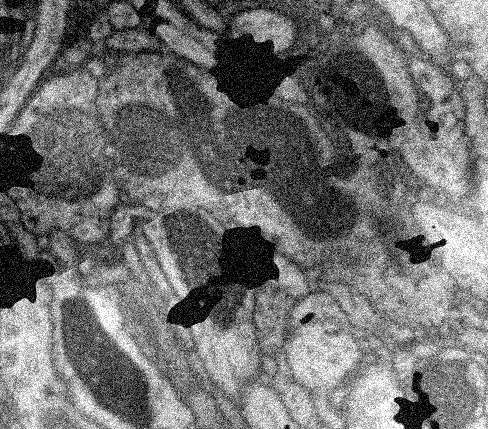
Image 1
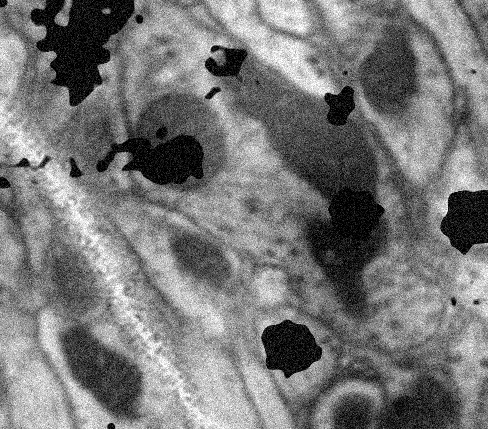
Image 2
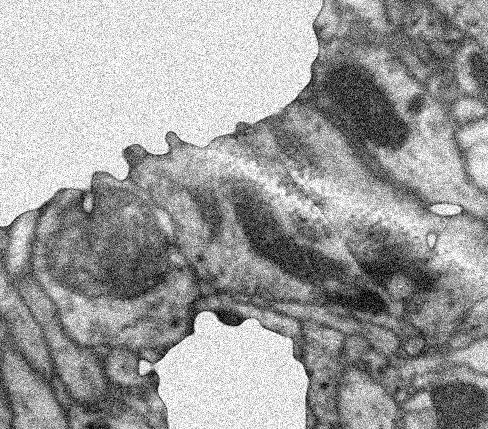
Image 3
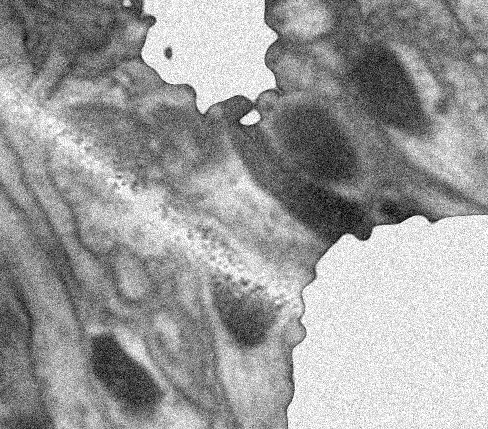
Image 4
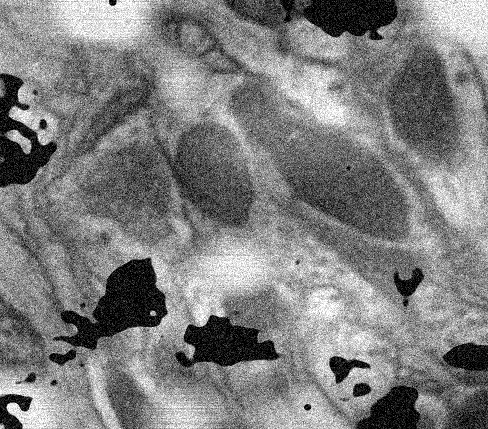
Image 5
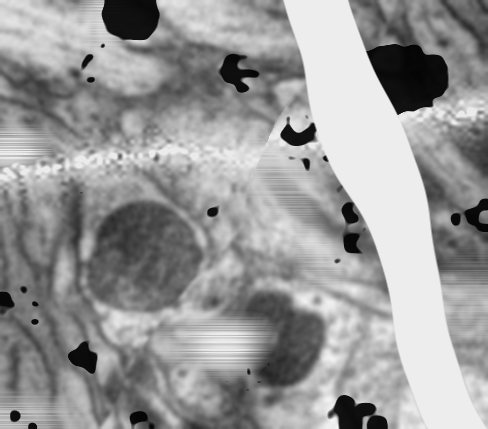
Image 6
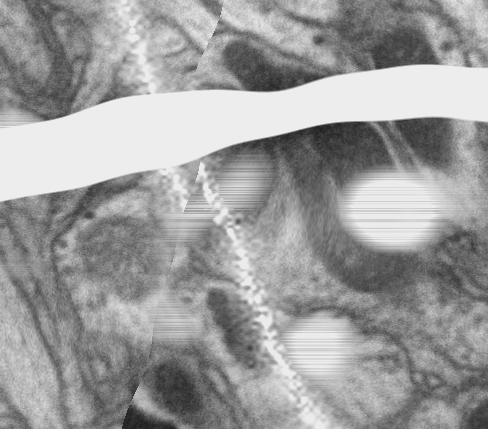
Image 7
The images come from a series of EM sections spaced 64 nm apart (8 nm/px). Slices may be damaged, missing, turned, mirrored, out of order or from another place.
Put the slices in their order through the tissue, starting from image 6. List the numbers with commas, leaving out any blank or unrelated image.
6, 3, 4, 1, 7, 5, 2

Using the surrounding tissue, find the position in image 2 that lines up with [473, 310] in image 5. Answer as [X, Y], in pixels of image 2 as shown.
[422, 283]

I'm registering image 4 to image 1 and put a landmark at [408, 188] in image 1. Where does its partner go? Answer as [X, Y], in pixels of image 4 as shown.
[417, 185]

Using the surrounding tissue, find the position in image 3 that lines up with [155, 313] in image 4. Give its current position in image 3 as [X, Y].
[151, 393]

